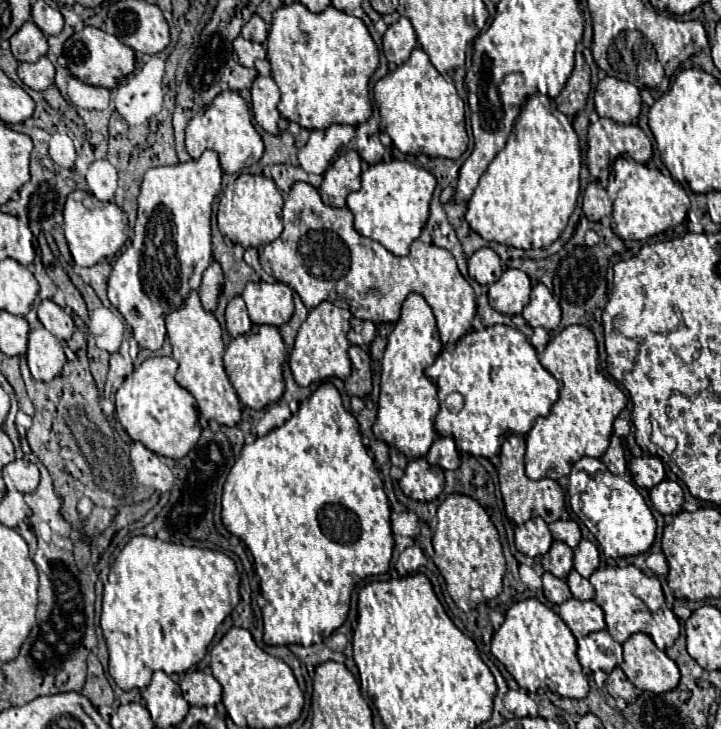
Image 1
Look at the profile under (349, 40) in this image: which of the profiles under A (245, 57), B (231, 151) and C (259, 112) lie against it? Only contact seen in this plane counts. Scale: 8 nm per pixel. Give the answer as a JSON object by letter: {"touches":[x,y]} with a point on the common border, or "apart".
{"A":{"touches":[266,50]},"B":"apart","C":{"touches":[279,92]}}

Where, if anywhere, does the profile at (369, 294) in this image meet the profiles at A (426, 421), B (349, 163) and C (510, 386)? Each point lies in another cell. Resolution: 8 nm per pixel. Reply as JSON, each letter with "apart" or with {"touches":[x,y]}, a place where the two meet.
{"A":{"touches":[431,312]},"B":{"touches":[328,204]},"C":{"touches":[462,336]}}

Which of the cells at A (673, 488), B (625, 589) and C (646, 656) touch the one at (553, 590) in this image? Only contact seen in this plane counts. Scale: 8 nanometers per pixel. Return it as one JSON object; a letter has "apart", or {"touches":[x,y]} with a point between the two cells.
{"A":"apart","B":"apart","C":"apart"}

